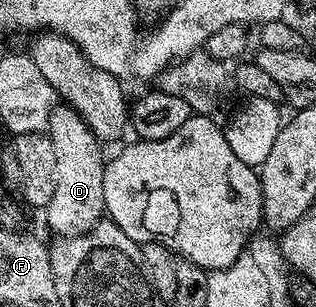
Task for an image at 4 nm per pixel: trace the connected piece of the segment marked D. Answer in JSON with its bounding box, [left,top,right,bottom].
[44,107,104,235]

